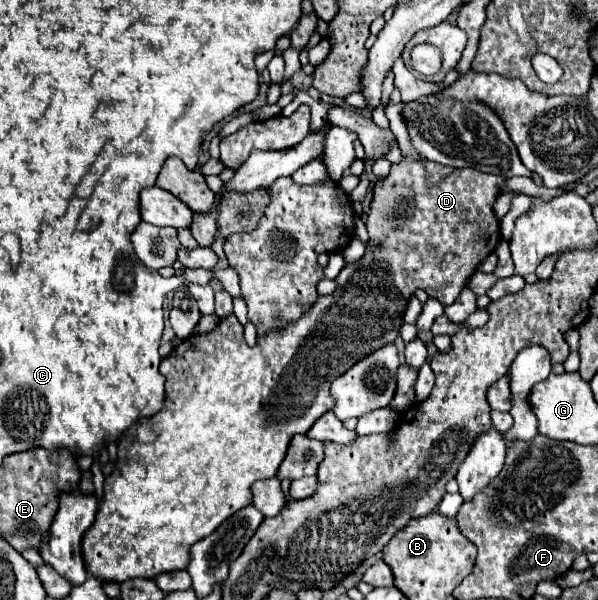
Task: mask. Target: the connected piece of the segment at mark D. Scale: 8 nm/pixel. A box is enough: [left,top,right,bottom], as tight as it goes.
[82,158,508,582]

